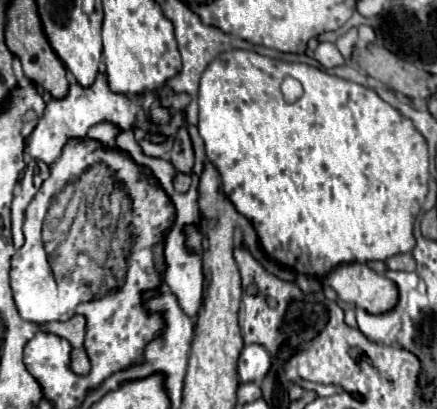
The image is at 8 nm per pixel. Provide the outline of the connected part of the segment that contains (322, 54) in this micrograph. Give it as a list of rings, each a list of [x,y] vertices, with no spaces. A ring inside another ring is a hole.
[[[320,43],[314,51],[314,59],[324,65],[326,69],[330,67],[338,67],[340,65],[340,51],[336,49],[334,43]]]

